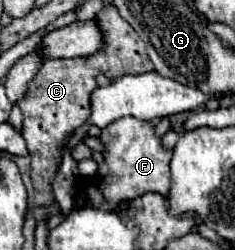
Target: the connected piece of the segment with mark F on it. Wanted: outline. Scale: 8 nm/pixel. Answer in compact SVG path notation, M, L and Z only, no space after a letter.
M119 118L109 124L109 128L103 128L101 142L107 148L105 162L99 166L99 176L103 182L95 182L95 186L89 186L85 194L75 200L75 204L89 202L93 208L117 210L121 200L135 200L145 192L159 192L163 196L169 194L171 150L163 148L161 140L155 138L153 126L149 122L137 118Z

